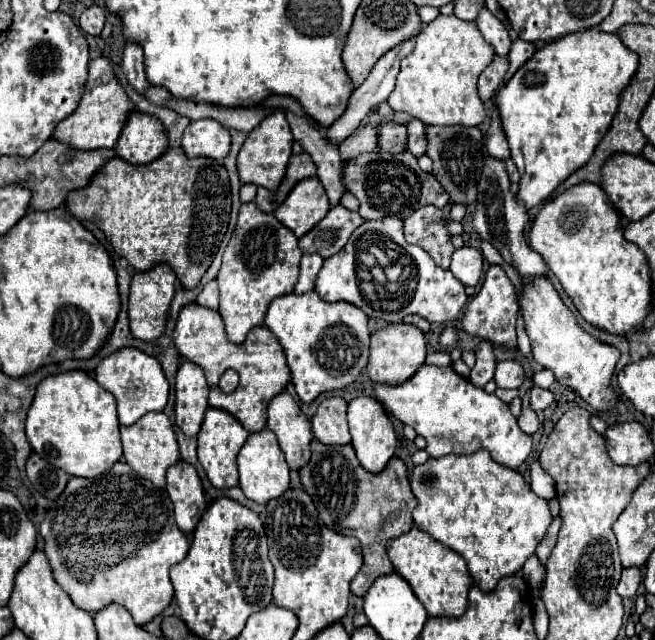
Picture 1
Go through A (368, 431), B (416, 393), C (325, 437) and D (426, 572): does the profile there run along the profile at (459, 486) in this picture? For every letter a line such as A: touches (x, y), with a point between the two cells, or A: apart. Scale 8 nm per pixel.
A: apart
B: touches (476, 452)
C: apart
D: touches (448, 548)

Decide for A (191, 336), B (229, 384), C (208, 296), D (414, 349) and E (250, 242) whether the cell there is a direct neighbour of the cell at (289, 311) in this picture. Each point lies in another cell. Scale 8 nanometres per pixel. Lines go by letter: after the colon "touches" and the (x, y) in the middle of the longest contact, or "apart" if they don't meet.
A: touches (282, 349)
B: apart
C: apart
D: touches (368, 351)
E: touches (272, 300)

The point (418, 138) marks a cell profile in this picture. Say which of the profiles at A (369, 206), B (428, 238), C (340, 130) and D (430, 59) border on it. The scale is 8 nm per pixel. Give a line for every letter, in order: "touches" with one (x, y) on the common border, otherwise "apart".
A: touches (411, 153)
B: apart
C: apart
D: touches (418, 120)

